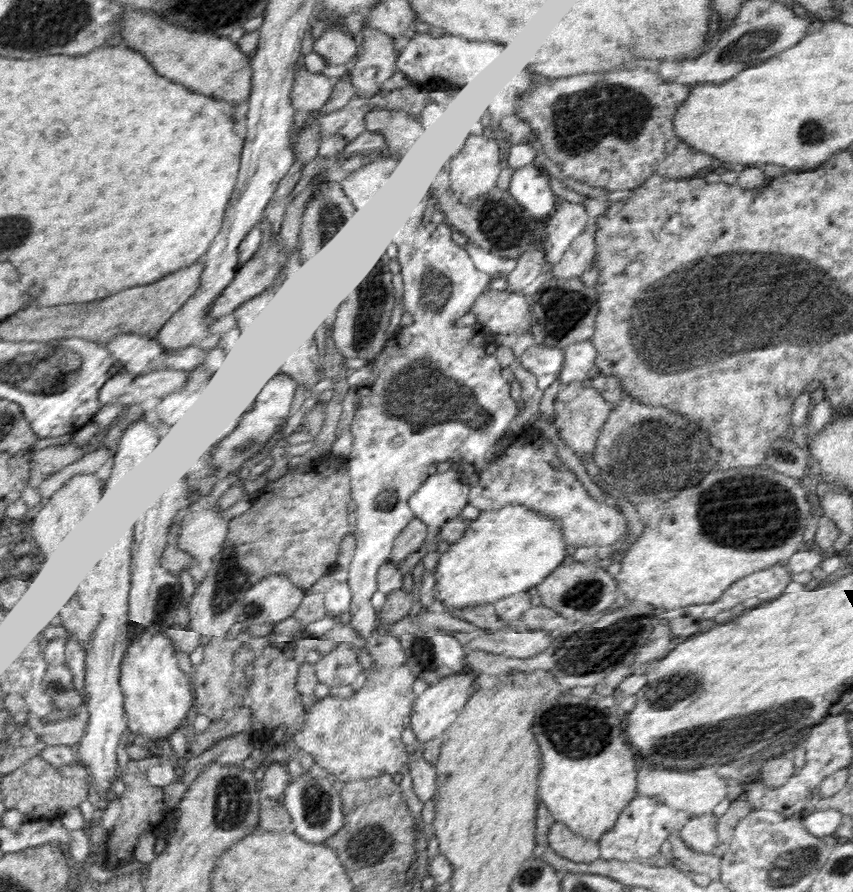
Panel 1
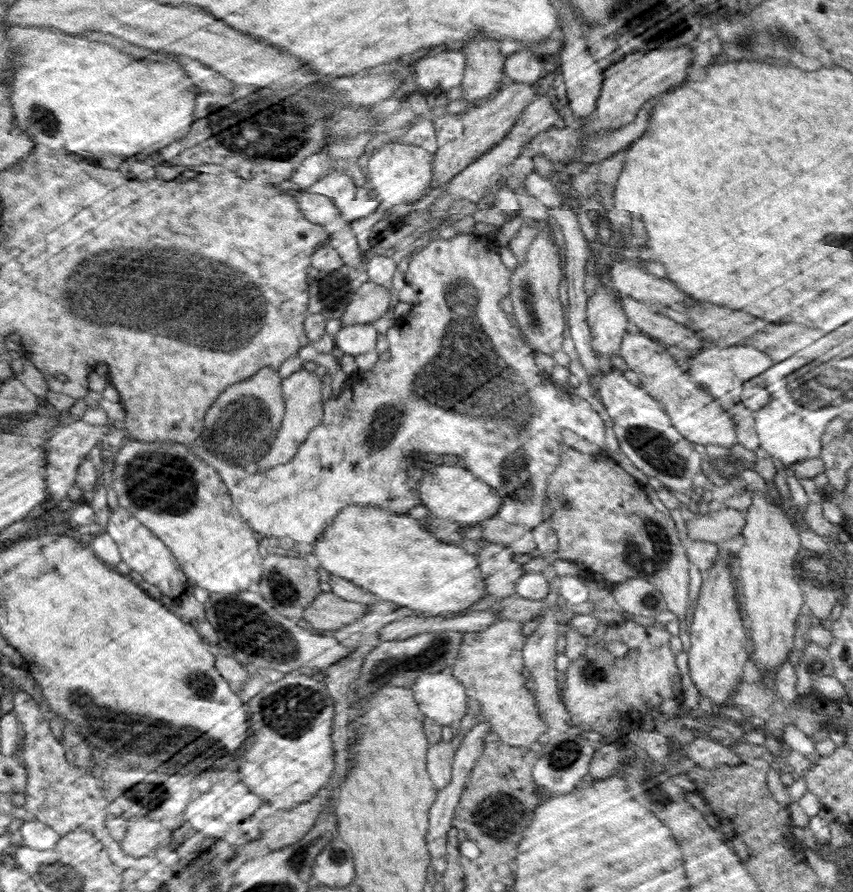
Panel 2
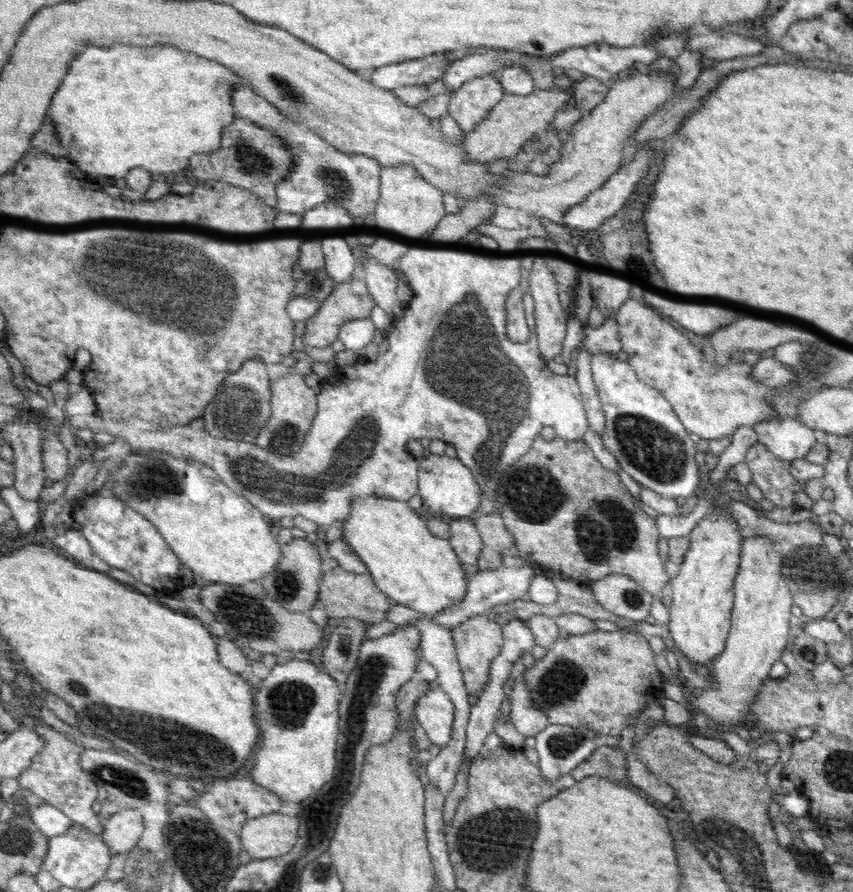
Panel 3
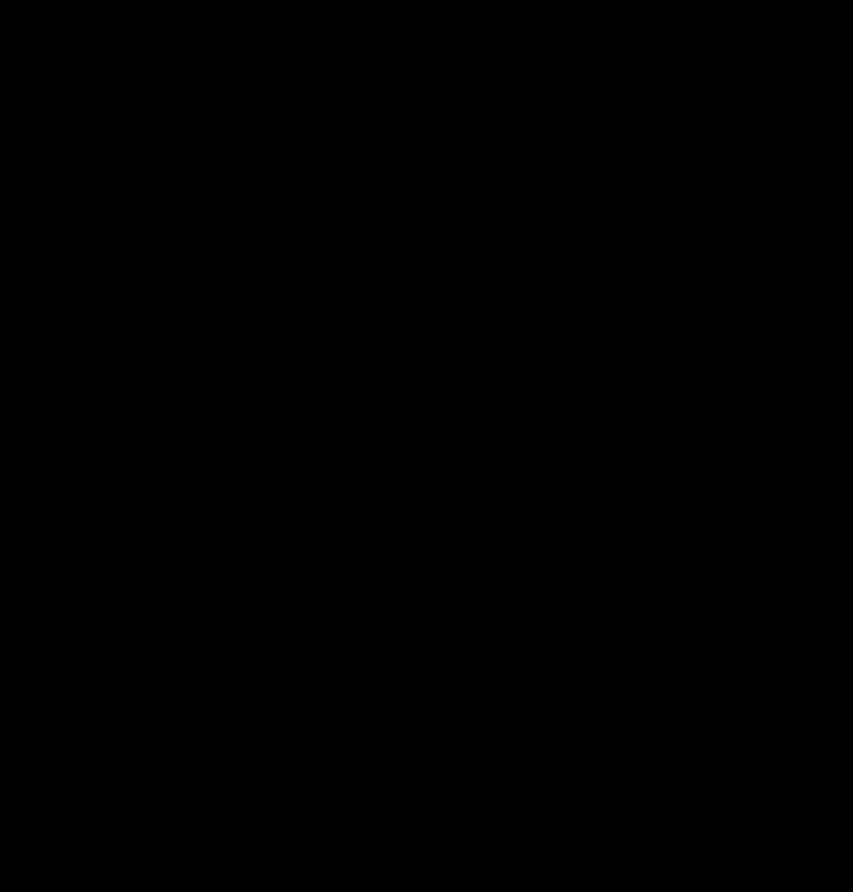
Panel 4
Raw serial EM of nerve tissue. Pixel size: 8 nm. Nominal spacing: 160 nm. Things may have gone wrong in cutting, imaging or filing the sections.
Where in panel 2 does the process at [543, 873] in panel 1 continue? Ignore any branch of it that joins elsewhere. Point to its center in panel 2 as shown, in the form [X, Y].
[334, 866]

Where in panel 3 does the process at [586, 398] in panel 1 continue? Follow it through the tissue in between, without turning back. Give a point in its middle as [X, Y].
[294, 405]

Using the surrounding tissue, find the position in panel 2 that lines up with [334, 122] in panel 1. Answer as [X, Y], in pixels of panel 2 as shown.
[521, 133]

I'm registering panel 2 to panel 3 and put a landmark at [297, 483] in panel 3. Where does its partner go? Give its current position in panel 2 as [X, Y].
[292, 502]

